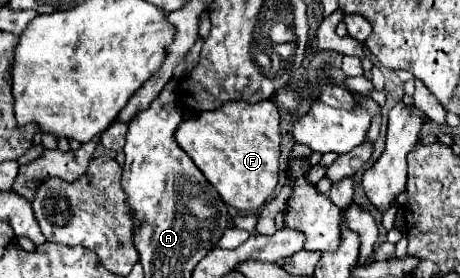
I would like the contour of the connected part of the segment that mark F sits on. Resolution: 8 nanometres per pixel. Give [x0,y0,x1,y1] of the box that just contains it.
[176,101,280,211]

